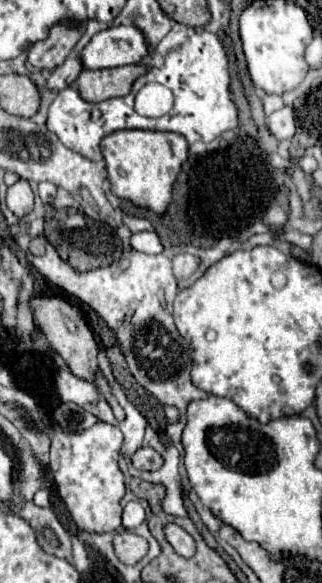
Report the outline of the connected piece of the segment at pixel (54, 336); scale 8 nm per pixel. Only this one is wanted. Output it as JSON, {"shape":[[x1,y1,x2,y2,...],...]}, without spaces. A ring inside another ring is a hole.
{"shape":[[36,296,36,298,30,298,30,306,32,306,32,314,34,314,34,324,40,328,40,332,46,336,46,340,52,344,52,348,66,360,66,364,70,366,72,374,78,376,78,378,93,381,95,387,104,395,113,409,114,416,122,422,125,419,124,410,122,410,121,406,118,406,116,398,110,392,108,382,104,380,98,364,96,364,98,344,96,344,94,334,90,332,90,328,86,324,82,312,76,306,72,306,70,302,66,302,64,298,60,298,60,296,52,296,52,298]]}

